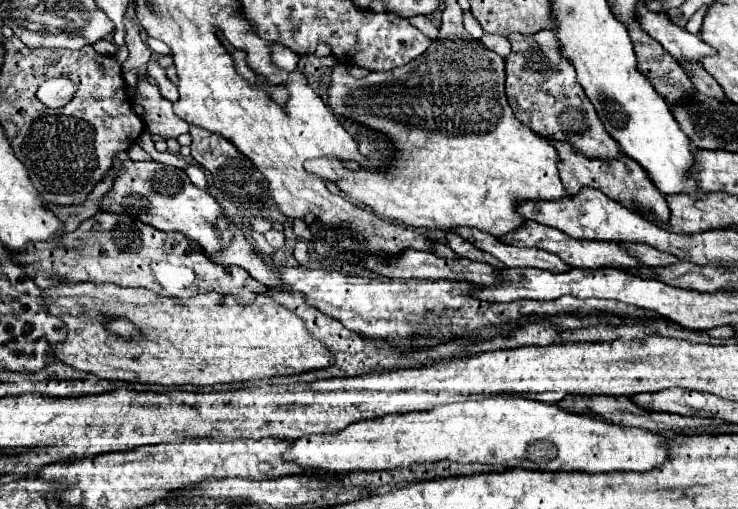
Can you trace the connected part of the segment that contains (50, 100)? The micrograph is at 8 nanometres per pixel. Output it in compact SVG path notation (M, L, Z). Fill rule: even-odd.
M68 78L49 79L43 82L37 90L37 98L47 108L61 108L69 100L73 100L78 87Z

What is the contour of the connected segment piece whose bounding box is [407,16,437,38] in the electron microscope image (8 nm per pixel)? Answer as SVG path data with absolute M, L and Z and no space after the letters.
M415 16L415 18L407 18L415 28L419 28L423 34L429 34L429 38L437 38L437 28L431 24L431 20L427 16Z

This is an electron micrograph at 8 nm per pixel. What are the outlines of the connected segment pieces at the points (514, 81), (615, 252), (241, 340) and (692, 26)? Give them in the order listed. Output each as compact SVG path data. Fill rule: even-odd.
M539 30L537 34L531 36L511 34L509 42L511 42L511 54L505 58L505 72L507 72L505 86L507 86L509 106L513 108L517 120L543 138L569 142L575 150L587 154L589 158L603 158L603 160L615 158L619 146L607 134L589 98L579 88L575 80L575 68L561 56L553 32Z
M525 220L519 230L515 228L513 232L505 234L499 238L501 242L505 244L511 244L511 246L533 246L533 248L539 248L539 250L545 250L545 252L551 252L551 254L557 254L567 266L571 268L601 268L601 266L629 266L629 268L635 268L635 266L641 266L637 258L631 258L627 254L627 250L623 250L619 244L615 242L595 242L595 240L577 240L577 238L571 238L567 234L563 234L561 230L555 230L555 228L549 228L549 226L543 226L543 224L537 224L533 220Z
M77 282L69 286L51 286L43 290L43 298L47 310L53 316L61 318L61 322L67 326L67 336L53 348L53 356L79 372L89 372L103 380L161 386L211 386L217 382L247 382L271 376L289 376L325 368L333 362L331 352L307 332L305 322L297 314L285 310L283 306L277 306L269 294L257 296L251 306L239 306L235 298L225 298L211 292L197 294L187 300L177 300L159 296L145 288ZM113 318L125 318L133 322L139 334L131 338L119 338L111 334L105 328L105 322Z
M703 6L701 10L697 10L693 16L691 16L691 20L687 22L687 30L691 32L691 34L699 34L699 30L701 30L701 22L703 22L703 14L705 14L705 10L707 10L707 6Z

